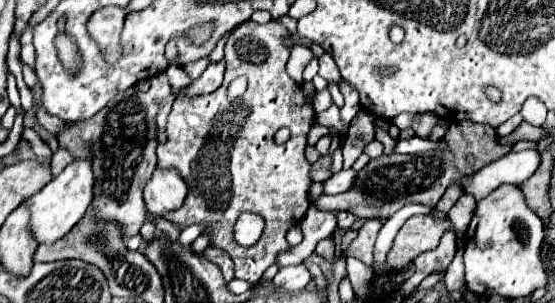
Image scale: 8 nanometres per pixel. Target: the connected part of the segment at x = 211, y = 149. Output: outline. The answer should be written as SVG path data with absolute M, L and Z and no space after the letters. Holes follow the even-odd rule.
M252 20L240 24L226 44L226 74L222 86L212 94L178 96L172 104L172 112L166 124L168 138L164 144L158 144L158 168L176 168L188 184L188 196L184 204L178 210L166 212L161 217L180 224L182 228L198 222L210 222L206 232L212 234L212 246L224 248L236 264L236 278L250 284L256 284L262 278L266 268L276 262L276 254L280 254L280 250L290 250L290 244L286 242L286 232L290 226L300 222L310 204L310 164L304 156L304 150L308 132L314 126L314 108L310 104L312 94L304 90L304 84L292 80L286 74L286 62L290 56L288 48L284 46L286 36L288 30L274 20L270 24L256 24ZM238 76L248 78L248 90L240 98L230 100L228 86ZM282 126L288 126L290 140L286 144L276 144L274 134ZM242 212L254 212L266 220L264 234L260 242L252 248L242 248L232 238L234 222Z

